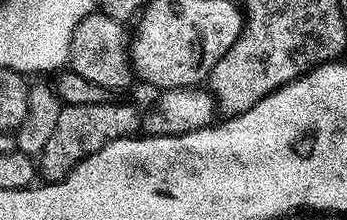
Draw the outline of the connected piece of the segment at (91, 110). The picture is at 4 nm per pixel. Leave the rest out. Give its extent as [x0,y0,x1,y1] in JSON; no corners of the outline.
[39,99,142,182]

